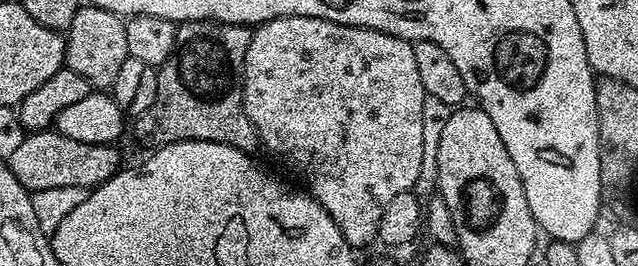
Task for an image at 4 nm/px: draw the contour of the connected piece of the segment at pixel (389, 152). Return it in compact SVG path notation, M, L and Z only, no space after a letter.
M306 16L275 18L262 22L252 30L252 39L244 53L244 111L258 132L263 149L277 154L292 170L297 170L304 177L303 185L307 193L326 208L328 215L338 224L338 232L353 248L368 246L377 241L378 220L382 220L382 211L390 199L398 192L406 192L415 187L420 179L422 168L422 106L426 97L422 88L422 76L418 76L418 64L414 60L413 43L403 38L395 38L370 28L354 28L346 24L334 24L330 20L318 20Z

